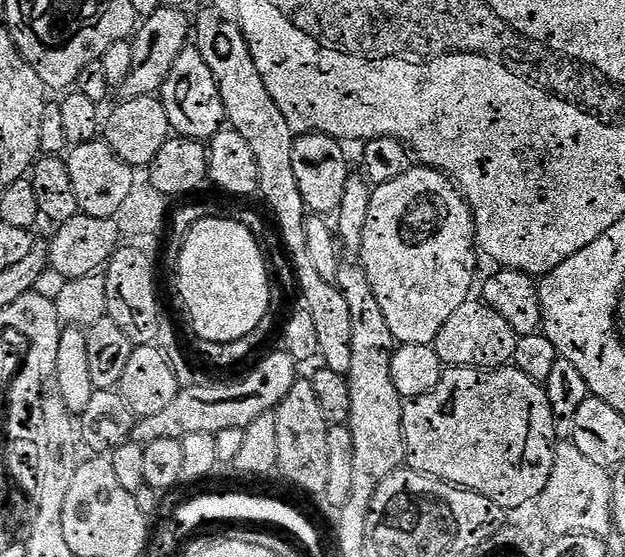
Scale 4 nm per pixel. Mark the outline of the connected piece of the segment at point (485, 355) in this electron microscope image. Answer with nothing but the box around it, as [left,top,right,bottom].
[433,301,520,369]

